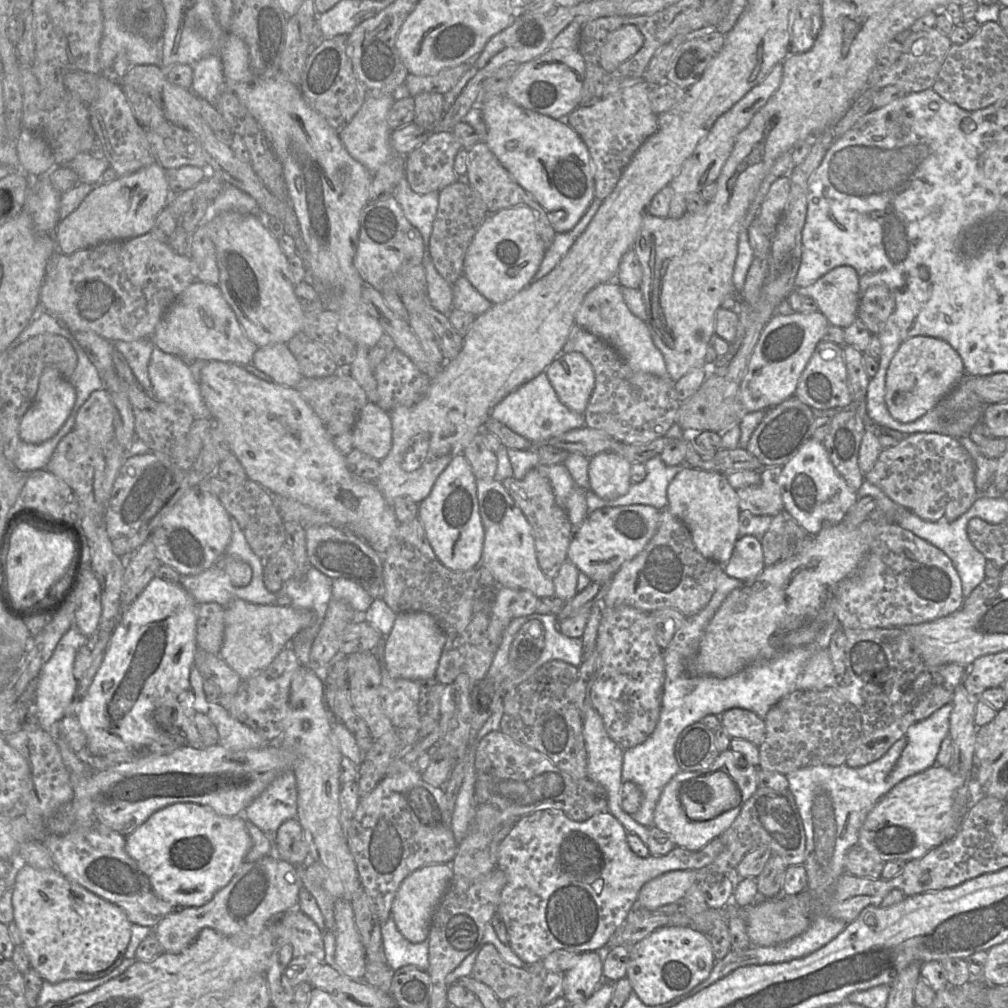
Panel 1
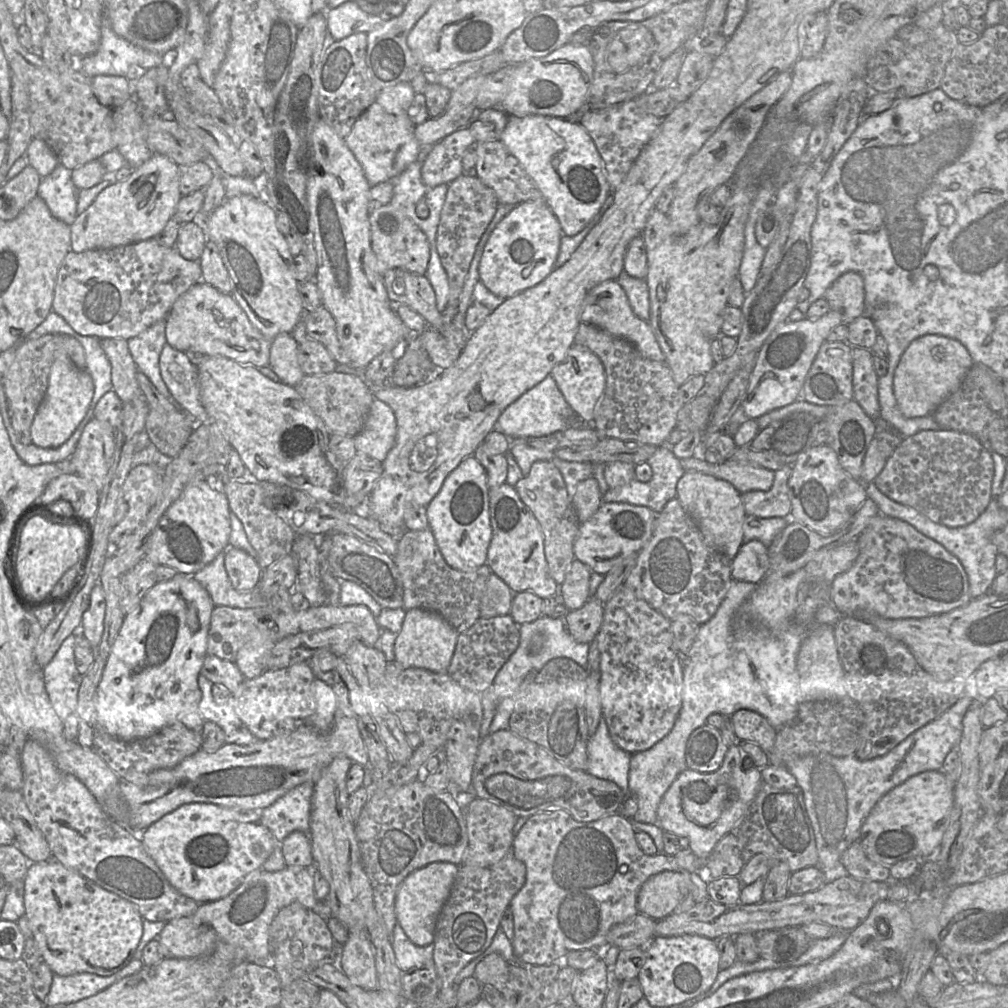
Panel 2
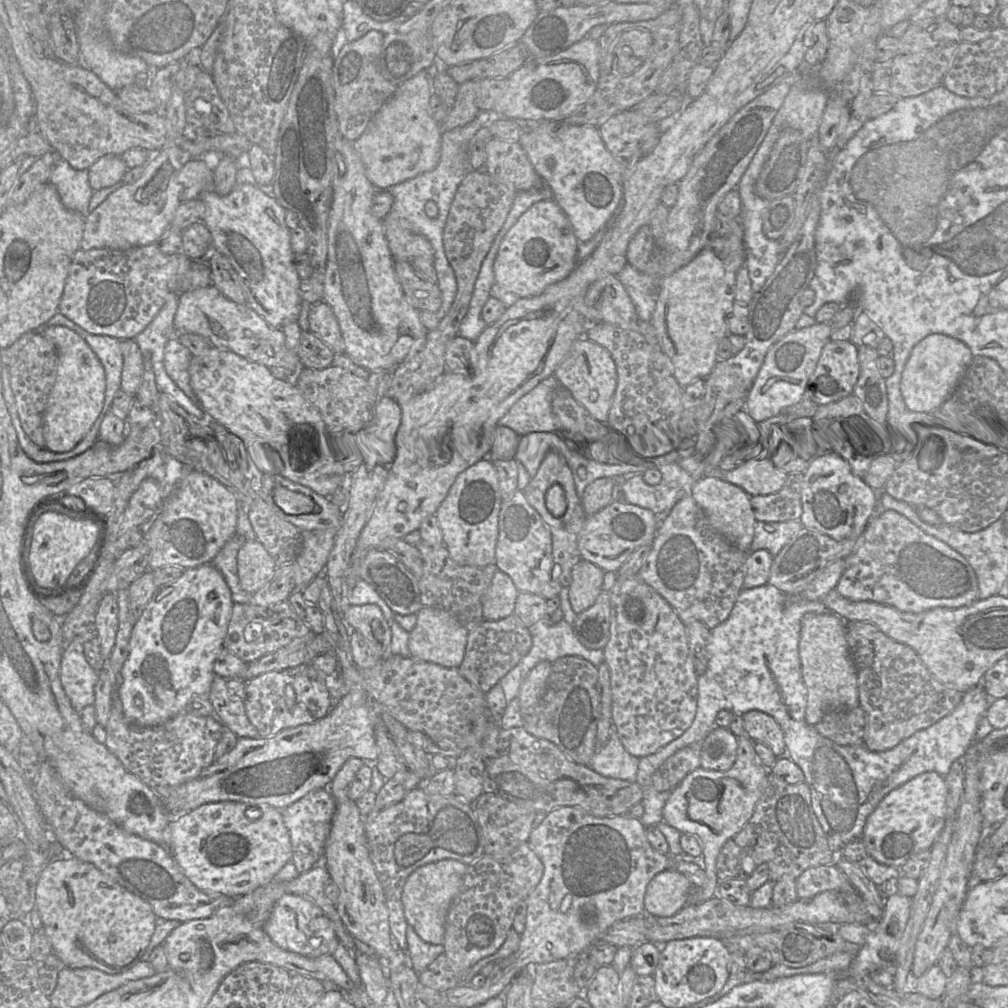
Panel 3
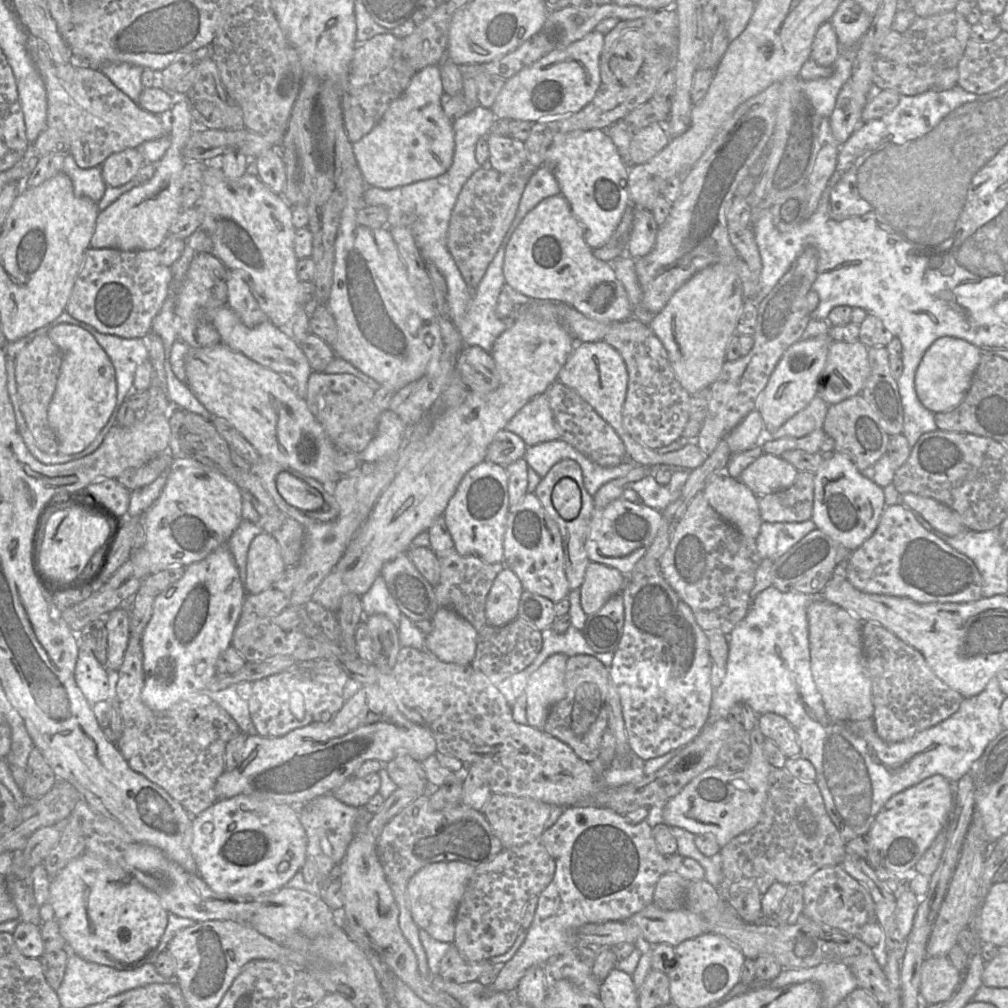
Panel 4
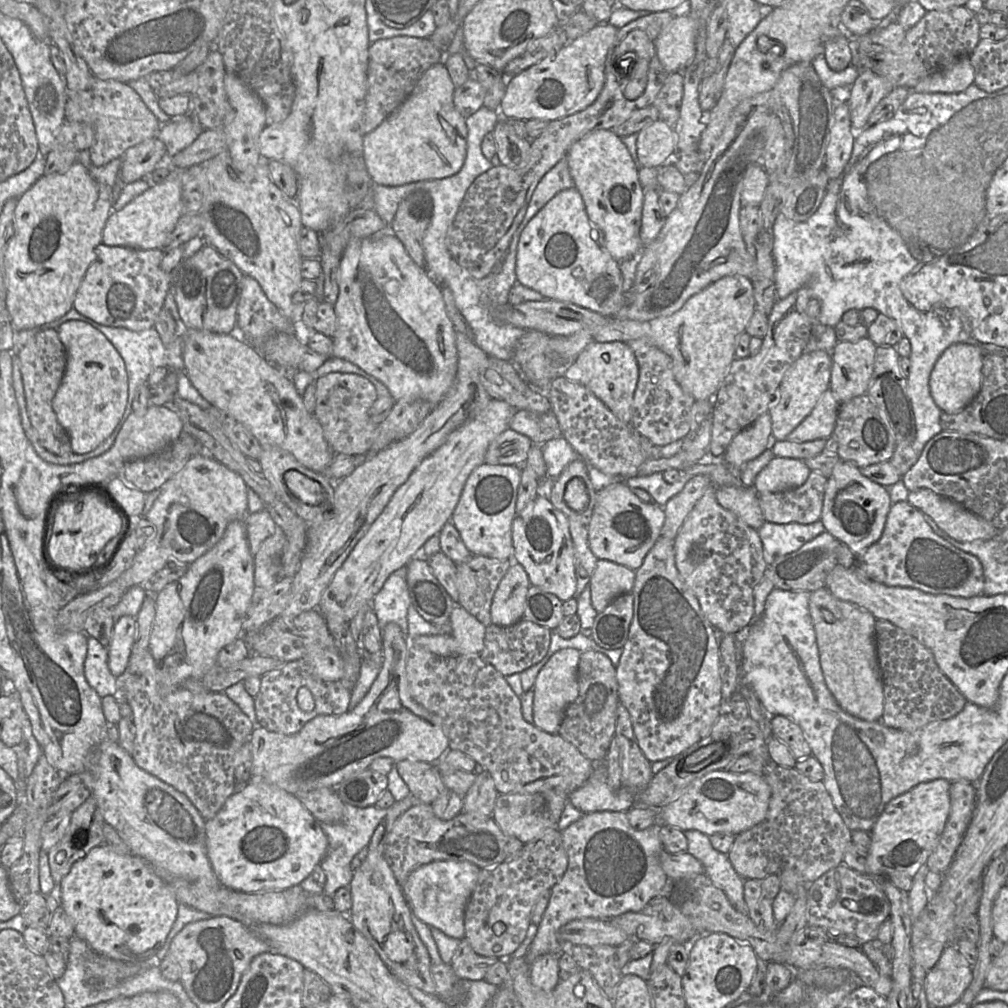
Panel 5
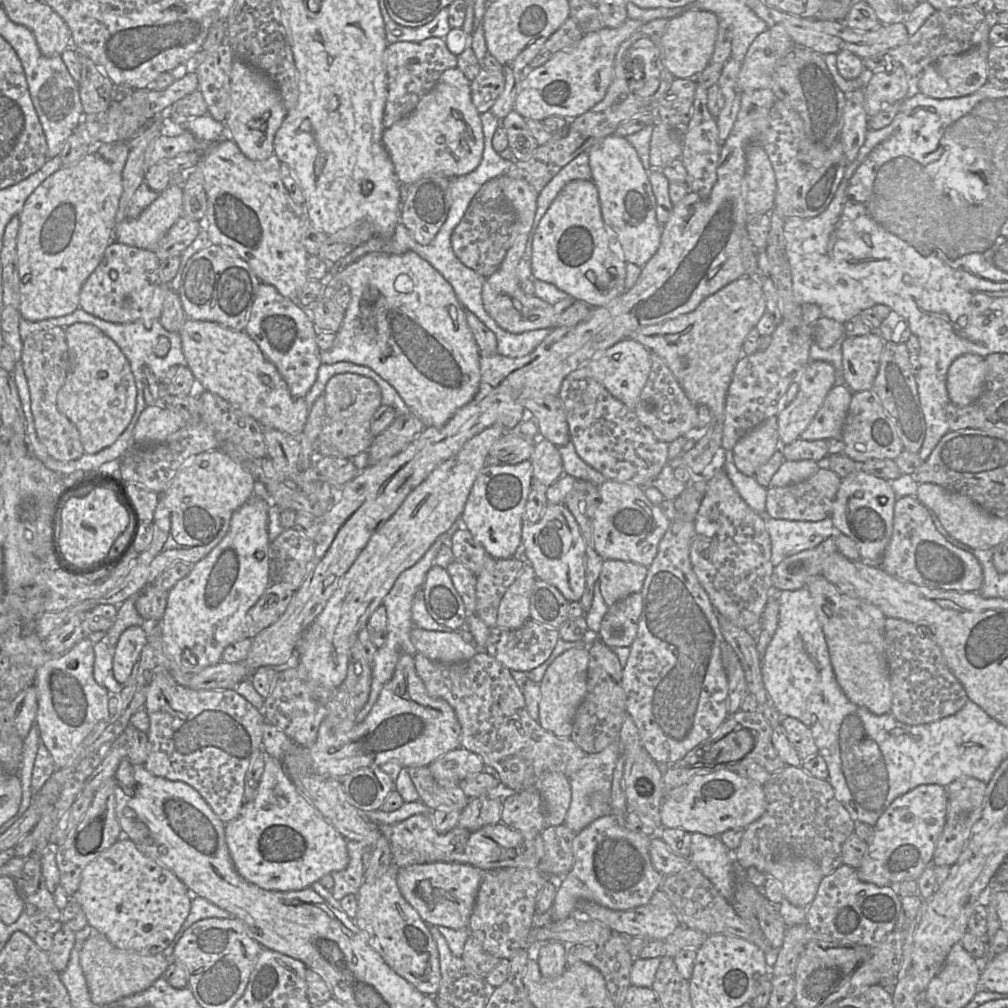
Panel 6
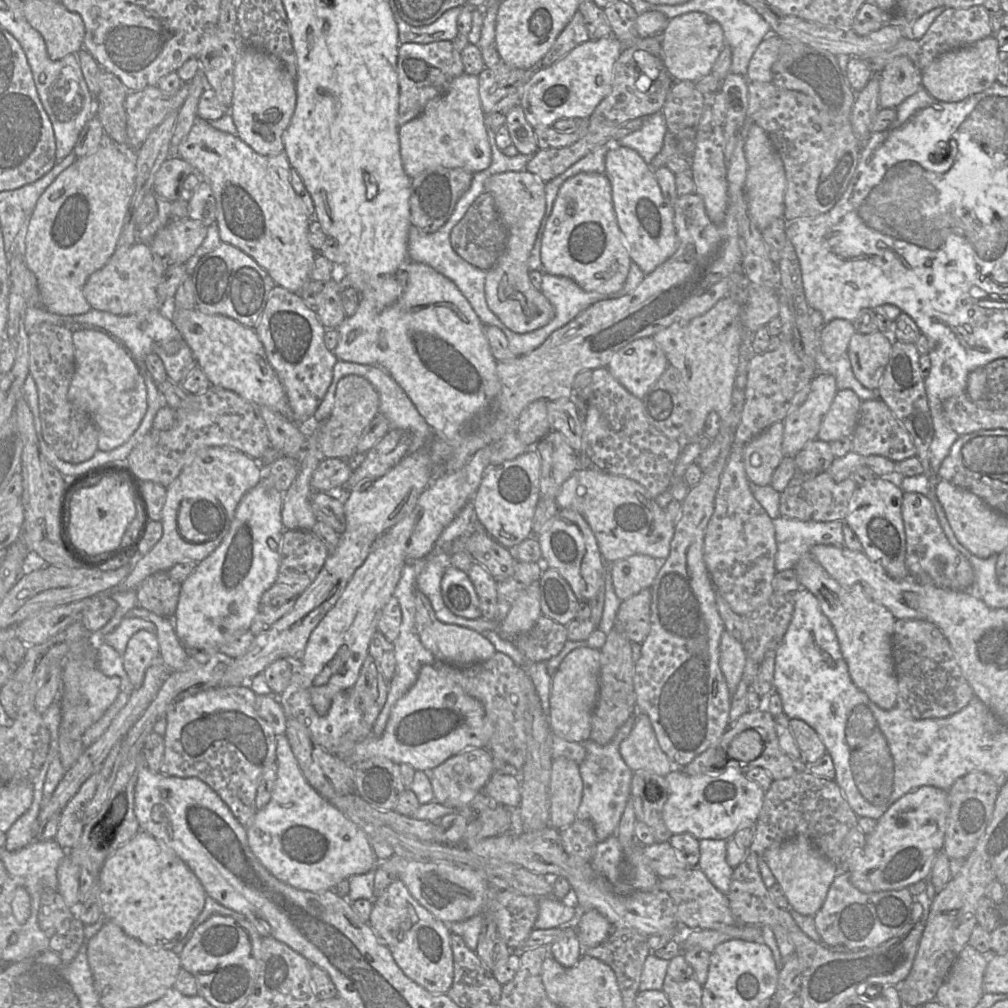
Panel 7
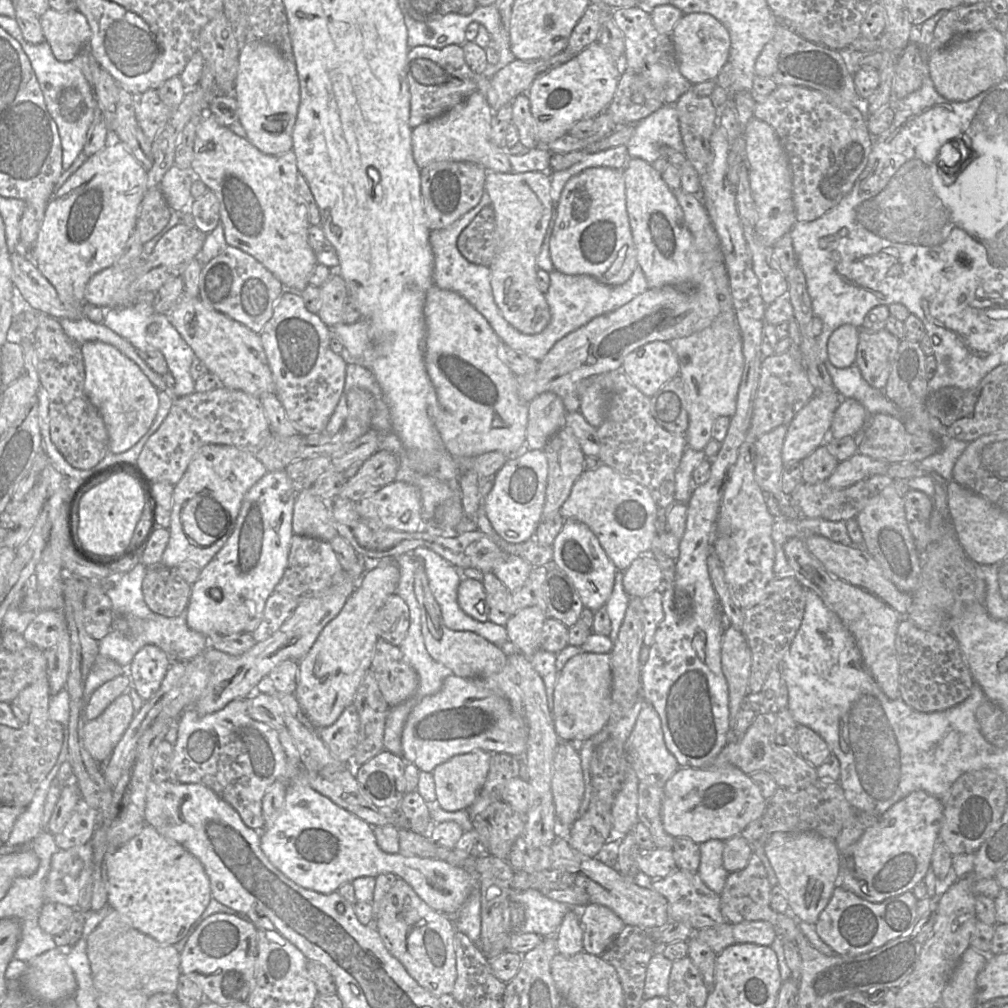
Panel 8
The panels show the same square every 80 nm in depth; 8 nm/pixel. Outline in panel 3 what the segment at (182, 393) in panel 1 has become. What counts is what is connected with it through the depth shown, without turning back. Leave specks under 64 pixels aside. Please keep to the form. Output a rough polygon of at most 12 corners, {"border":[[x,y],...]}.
{"border":[[177,337],[165,347],[164,366],[197,405],[191,387],[191,355]]}

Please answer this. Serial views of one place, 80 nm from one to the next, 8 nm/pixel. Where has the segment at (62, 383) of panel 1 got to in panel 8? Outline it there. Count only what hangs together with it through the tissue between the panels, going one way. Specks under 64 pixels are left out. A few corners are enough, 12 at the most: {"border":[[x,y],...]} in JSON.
{"border":[[80,345],[109,452],[147,433],[157,388],[116,347]]}

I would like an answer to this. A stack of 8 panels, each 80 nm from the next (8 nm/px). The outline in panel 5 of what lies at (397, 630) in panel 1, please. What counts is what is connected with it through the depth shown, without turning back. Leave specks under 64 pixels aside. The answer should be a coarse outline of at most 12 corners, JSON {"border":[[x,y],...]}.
{"border":[[456,606],[449,619],[458,655],[479,654],[486,627]]}

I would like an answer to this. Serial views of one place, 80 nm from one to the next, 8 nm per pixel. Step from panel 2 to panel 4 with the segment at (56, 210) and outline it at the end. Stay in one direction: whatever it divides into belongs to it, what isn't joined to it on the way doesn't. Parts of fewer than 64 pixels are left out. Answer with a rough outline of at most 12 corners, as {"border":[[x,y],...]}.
{"border":[[66,155],[61,172],[76,196],[96,203],[107,186],[100,166],[83,169]]}

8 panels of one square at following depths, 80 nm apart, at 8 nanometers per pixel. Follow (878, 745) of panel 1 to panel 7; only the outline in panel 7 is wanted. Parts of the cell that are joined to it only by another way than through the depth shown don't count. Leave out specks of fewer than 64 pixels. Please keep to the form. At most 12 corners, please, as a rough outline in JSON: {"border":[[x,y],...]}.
{"border":[[896,619],[895,706],[944,718],[974,696],[932,622]]}

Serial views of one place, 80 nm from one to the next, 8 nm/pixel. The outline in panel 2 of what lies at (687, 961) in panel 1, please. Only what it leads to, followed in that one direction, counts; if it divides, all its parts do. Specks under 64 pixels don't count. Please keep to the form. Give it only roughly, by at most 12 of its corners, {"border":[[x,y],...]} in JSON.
{"border":[[654,936],[636,978],[651,1006],[707,992],[713,939]]}

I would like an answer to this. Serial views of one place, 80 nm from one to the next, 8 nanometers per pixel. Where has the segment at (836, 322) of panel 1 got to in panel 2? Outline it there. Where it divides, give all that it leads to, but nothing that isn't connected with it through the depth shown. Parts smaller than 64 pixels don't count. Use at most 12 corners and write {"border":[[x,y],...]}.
{"border":[[849,271],[826,290],[843,324],[865,314],[862,276]]}

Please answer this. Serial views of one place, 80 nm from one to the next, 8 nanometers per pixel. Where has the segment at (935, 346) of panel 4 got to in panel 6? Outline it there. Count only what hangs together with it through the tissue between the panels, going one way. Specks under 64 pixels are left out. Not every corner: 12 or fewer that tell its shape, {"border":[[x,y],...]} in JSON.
{"border":[[967,353],[947,373],[950,402],[962,407],[983,391],[984,357]]}

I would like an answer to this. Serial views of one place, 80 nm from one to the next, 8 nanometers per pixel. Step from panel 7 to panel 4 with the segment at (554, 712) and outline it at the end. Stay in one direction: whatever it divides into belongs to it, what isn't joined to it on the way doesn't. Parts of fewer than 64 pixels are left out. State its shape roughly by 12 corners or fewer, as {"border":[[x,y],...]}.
{"border":[[554,654],[530,675],[528,721],[542,730],[564,698],[567,659]]}

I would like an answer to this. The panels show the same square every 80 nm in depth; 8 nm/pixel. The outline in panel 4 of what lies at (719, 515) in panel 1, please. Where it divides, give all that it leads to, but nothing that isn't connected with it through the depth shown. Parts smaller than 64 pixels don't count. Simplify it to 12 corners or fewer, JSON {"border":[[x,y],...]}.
{"border":[[717,475],[702,492],[743,536],[758,536],[757,495],[739,479]]}

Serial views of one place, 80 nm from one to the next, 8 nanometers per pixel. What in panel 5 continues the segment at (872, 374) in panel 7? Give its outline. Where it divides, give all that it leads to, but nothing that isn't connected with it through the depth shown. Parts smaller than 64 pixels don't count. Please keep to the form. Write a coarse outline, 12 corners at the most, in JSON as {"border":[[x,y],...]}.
{"border":[[838,341],[829,383],[840,403],[867,392],[877,345]]}

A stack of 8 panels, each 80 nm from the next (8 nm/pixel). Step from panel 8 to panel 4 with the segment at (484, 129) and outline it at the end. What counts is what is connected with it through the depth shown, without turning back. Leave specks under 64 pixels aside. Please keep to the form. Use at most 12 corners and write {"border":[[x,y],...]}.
{"border":[[440,66],[417,72],[353,152],[368,187],[444,174]]}

